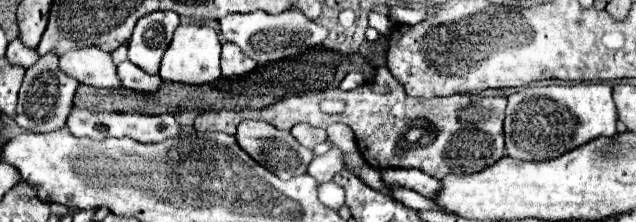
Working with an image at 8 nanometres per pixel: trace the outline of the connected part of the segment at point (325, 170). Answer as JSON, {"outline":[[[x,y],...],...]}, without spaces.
{"outline":[[[330,148],[326,154],[316,156],[308,166],[308,174],[316,180],[332,180],[340,170],[344,170],[344,154],[338,148]]]}

